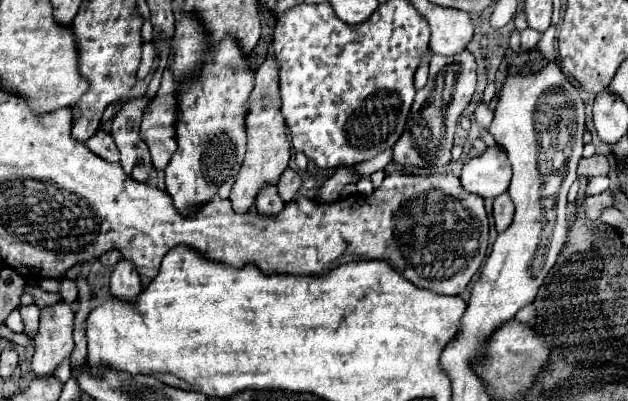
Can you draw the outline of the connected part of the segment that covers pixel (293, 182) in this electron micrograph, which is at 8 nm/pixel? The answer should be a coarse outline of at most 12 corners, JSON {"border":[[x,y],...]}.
{"border":[[285,169],[277,183],[279,197],[293,201],[299,187],[299,175]]}

